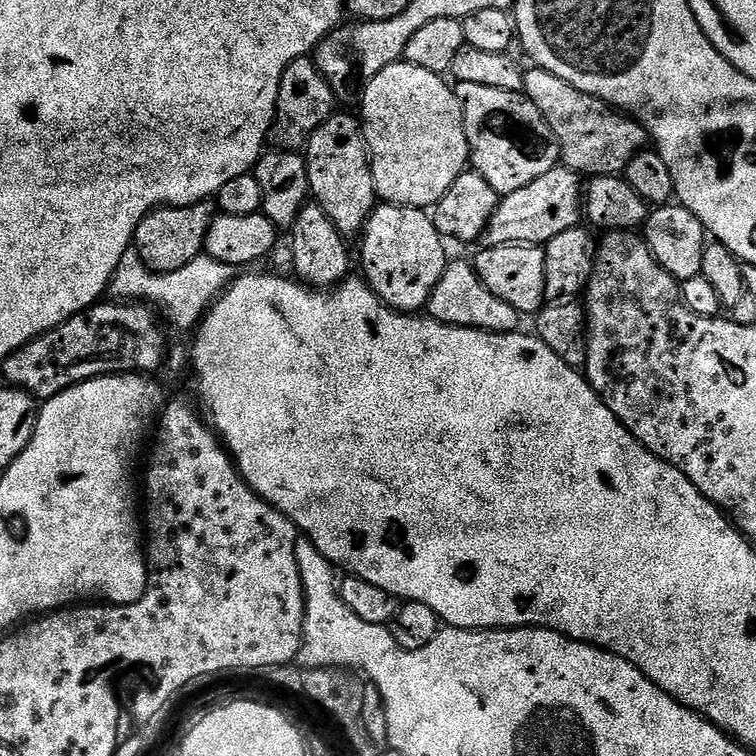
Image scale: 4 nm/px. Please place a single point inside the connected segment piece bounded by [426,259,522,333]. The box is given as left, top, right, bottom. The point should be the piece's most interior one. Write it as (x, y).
(460, 300)

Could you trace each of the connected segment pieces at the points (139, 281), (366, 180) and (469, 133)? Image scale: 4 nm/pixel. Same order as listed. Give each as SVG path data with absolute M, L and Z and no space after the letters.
M129 250L122 262L118 262L118 270L114 270L110 292L111 295L116 295L113 297L117 301L143 302L151 306L162 317L171 335L173 332L176 336L184 336L199 325L217 295L223 292L237 275L237 269L207 258L186 262L182 270L151 272L142 262L140 255Z
M355 115L329 116L308 140L306 159L311 199L322 206L322 210L326 210L326 218L334 222L334 226L344 237L359 237L372 209L378 203L372 177L372 161L368 158L368 146L359 119Z
M474 82L456 84L454 91L462 110L471 167L482 174L482 178L486 178L486 182L490 182L490 186L494 186L501 197L509 196L514 190L522 190L522 186L530 186L534 178L542 178L542 174L557 167L560 148L556 145L546 118L538 114L527 96L510 90L494 90L490 86L474 86Z

